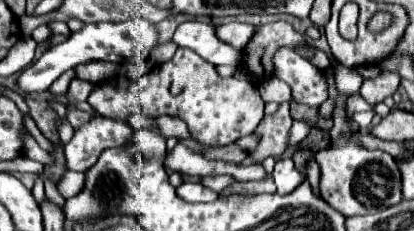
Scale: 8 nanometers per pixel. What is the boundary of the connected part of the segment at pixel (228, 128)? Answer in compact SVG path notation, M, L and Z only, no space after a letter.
M178 48L172 60L164 62L162 66L156 66L140 82L132 82L130 94L122 86L122 80L102 82L100 86L94 86L88 98L90 106L102 116L110 116L124 122L128 120L130 110L132 114L138 112L138 106L144 116L178 116L188 124L188 130L192 130L192 136L200 144L232 144L238 138L252 134L264 118L264 100L250 82L242 82L234 76L220 78L214 72L212 64L208 64L196 52L186 48Z

